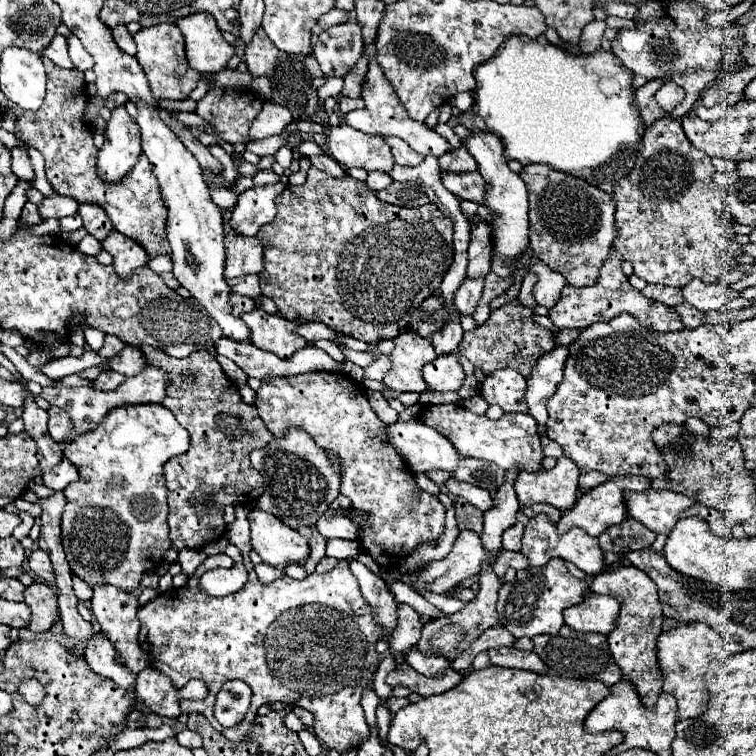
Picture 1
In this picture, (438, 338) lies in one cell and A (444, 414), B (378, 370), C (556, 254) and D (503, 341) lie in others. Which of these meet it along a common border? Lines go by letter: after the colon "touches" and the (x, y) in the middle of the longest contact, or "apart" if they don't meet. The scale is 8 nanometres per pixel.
A: apart
B: apart
C: apart
D: touches (460, 341)

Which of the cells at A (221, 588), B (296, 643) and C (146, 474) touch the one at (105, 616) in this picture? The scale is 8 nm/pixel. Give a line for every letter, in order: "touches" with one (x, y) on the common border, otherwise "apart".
A: apart
B: touches (138, 617)
C: touches (116, 586)

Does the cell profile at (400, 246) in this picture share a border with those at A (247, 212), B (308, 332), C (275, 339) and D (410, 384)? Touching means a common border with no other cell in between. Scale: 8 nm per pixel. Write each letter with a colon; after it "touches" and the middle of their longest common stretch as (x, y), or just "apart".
A: touches (276, 212)
B: touches (327, 325)
C: touches (284, 317)
D: touches (398, 333)

